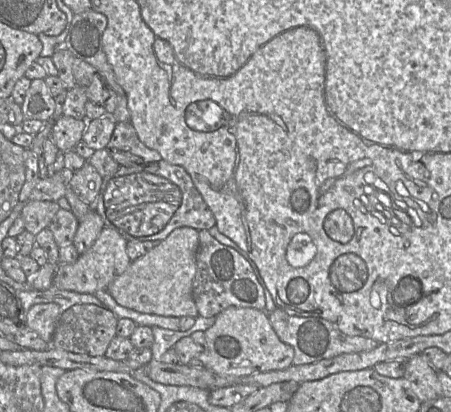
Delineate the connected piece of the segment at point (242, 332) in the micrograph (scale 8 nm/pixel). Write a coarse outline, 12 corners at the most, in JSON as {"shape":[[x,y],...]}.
{"shape":[[228,307],[204,334],[206,368],[248,376],[293,365],[265,311]]}

